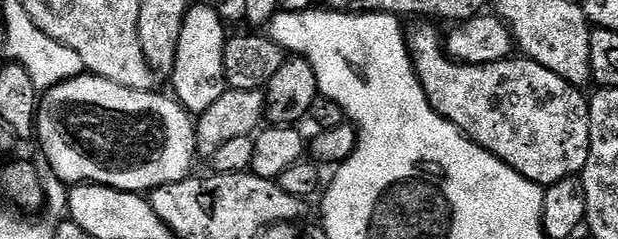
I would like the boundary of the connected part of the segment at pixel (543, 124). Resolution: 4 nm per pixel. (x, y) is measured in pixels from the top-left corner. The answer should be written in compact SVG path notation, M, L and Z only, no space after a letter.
M419 24L409 34L409 53L415 68L415 75L423 85L429 104L445 120L472 138L481 148L495 154L513 172L521 172L525 180L541 187L552 186L566 178L582 175L589 160L591 137L589 136L588 99L583 98L584 91L578 86L570 86L557 72L549 72L541 64L526 56L512 56L503 62L494 62L484 66L466 66L447 56L441 45L441 34L434 30L434 25Z

